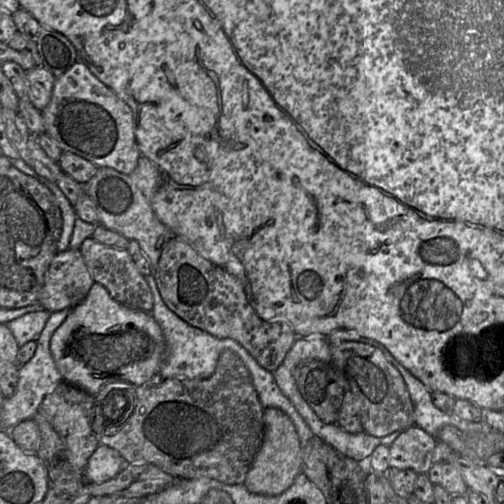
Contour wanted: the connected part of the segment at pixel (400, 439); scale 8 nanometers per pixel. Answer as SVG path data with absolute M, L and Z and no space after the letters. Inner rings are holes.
M417 426L404 430L389 446L389 467L426 474L433 465L434 436Z

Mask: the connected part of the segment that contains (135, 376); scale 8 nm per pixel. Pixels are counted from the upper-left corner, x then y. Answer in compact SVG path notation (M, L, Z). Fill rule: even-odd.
M94 283L86 299L70 310L65 321L54 332L50 350L63 381L96 396L107 384L137 387L160 373L166 355L166 343L163 332L151 313L120 304L105 287Z

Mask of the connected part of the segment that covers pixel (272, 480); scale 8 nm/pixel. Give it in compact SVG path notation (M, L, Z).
M279 408L263 409L264 436L243 482L251 493L276 496L291 486L301 472L302 451L294 424Z

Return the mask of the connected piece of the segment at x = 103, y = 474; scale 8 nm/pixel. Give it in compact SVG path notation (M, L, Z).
M100 444L88 459L83 477L86 483L101 484L113 479L125 465L119 452Z

